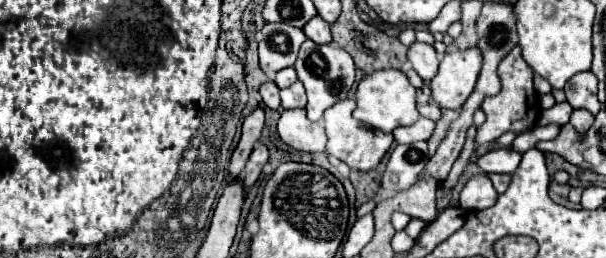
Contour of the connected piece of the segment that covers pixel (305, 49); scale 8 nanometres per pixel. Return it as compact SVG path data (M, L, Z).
M305 40L305 44L299 50L297 62L295 62L295 70L307 90L307 118L321 120L323 112L331 104L347 98L347 94L355 82L357 68L355 68L351 54L345 52L343 48L339 48L335 44L315 44L313 40Z

